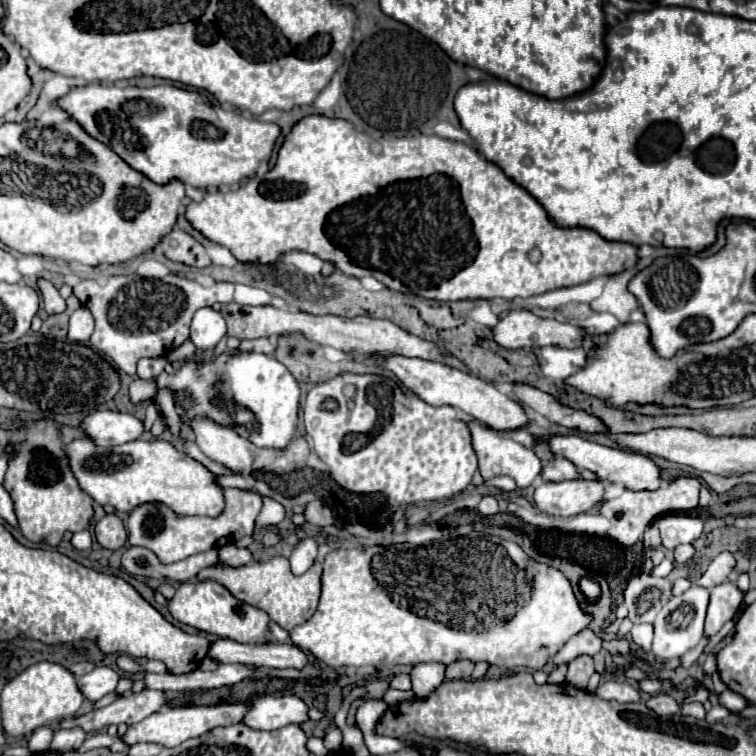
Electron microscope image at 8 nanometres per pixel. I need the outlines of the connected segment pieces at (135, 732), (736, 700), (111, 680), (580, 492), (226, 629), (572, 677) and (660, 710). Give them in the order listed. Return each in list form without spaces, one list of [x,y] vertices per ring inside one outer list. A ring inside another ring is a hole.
[[[238,702],[238,704],[216,704],[216,706],[193,706],[182,705],[174,706],[165,705],[162,710],[150,714],[148,718],[144,718],[138,724],[132,724],[124,736],[126,744],[136,744],[136,742],[156,742],[160,746],[166,748],[174,748],[180,746],[184,740],[188,738],[196,738],[200,734],[210,732],[216,726],[230,726],[230,724],[238,724],[244,720],[246,712],[250,710],[250,702]]]
[[[724,690],[724,692],[720,692],[718,694],[718,702],[720,702],[720,706],[724,706],[724,708],[728,708],[730,712],[736,712],[736,710],[742,710],[742,708],[746,708],[748,704],[746,704],[746,700],[740,696],[740,694],[736,694],[736,692],[732,692],[732,690]]]
[[[98,666],[90,674],[80,676],[78,684],[88,700],[100,700],[102,696],[116,690],[118,680],[120,680],[120,674],[116,670],[112,670],[108,666]]]
[[[564,480],[542,482],[536,486],[534,504],[538,510],[554,516],[574,516],[588,512],[604,502],[606,484],[602,480]]]
[[[204,580],[204,582],[194,582],[194,584],[192,582],[182,582],[176,588],[176,594],[170,602],[160,592],[154,592],[154,600],[158,604],[164,602],[178,622],[188,624],[192,628],[200,628],[200,630],[204,630],[212,636],[230,638],[230,640],[240,642],[240,644],[266,644],[268,642],[266,636],[268,636],[270,616],[266,612],[260,612],[258,608],[234,598],[216,580]]]
[[[578,656],[568,666],[566,682],[584,690],[588,678],[592,676],[592,672],[594,672],[594,660],[592,660],[592,656]]]
[[[668,694],[650,696],[650,698],[646,700],[646,706],[652,708],[658,716],[672,716],[672,714],[678,714],[678,710],[680,710],[678,702],[676,702],[672,696],[668,696]]]

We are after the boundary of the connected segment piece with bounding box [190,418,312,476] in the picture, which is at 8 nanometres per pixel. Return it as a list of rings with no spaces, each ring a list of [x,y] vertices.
[[[194,418],[194,422],[190,424],[190,428],[196,432],[196,444],[198,444],[198,448],[210,460],[222,464],[224,468],[228,468],[232,472],[246,472],[246,474],[264,472],[266,476],[280,476],[280,474],[286,474],[286,472],[292,472],[292,470],[300,470],[302,466],[306,466],[306,458],[312,452],[308,436],[294,438],[282,450],[272,450],[272,448],[258,448],[258,446],[254,446],[250,440],[246,440],[246,438],[238,436],[236,432],[232,432],[232,428],[224,428],[224,426],[216,424],[210,418]]]

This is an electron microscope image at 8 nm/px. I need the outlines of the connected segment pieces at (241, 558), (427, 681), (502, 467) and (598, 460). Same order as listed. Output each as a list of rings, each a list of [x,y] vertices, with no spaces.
[[[226,544],[218,548],[218,562],[230,568],[246,566],[252,560],[252,552],[248,548],[238,548],[236,544]]]
[[[434,662],[416,664],[410,672],[410,678],[416,696],[426,698],[444,682],[444,664]]]
[[[468,422],[468,428],[470,428],[470,434],[472,434],[474,452],[476,452],[478,462],[480,462],[482,478],[506,474],[506,476],[512,476],[520,488],[524,488],[524,486],[530,486],[540,476],[542,464],[540,464],[540,460],[538,460],[538,456],[534,454],[532,448],[526,448],[520,442],[514,442],[514,440],[506,440],[506,438],[498,436],[496,432],[492,432],[488,426],[482,426],[480,422]]]
[[[552,436],[548,438],[548,444],[552,448],[554,454],[568,458],[574,466],[578,468],[588,468],[590,472],[594,472],[598,478],[608,480],[608,482],[616,482],[622,484],[628,490],[634,492],[642,492],[642,490],[658,490],[660,484],[664,482],[662,478],[662,468],[648,456],[644,454],[636,454],[636,452],[628,452],[628,450],[618,450],[618,448],[608,448],[608,446],[600,446],[596,442],[584,440],[580,436]]]

